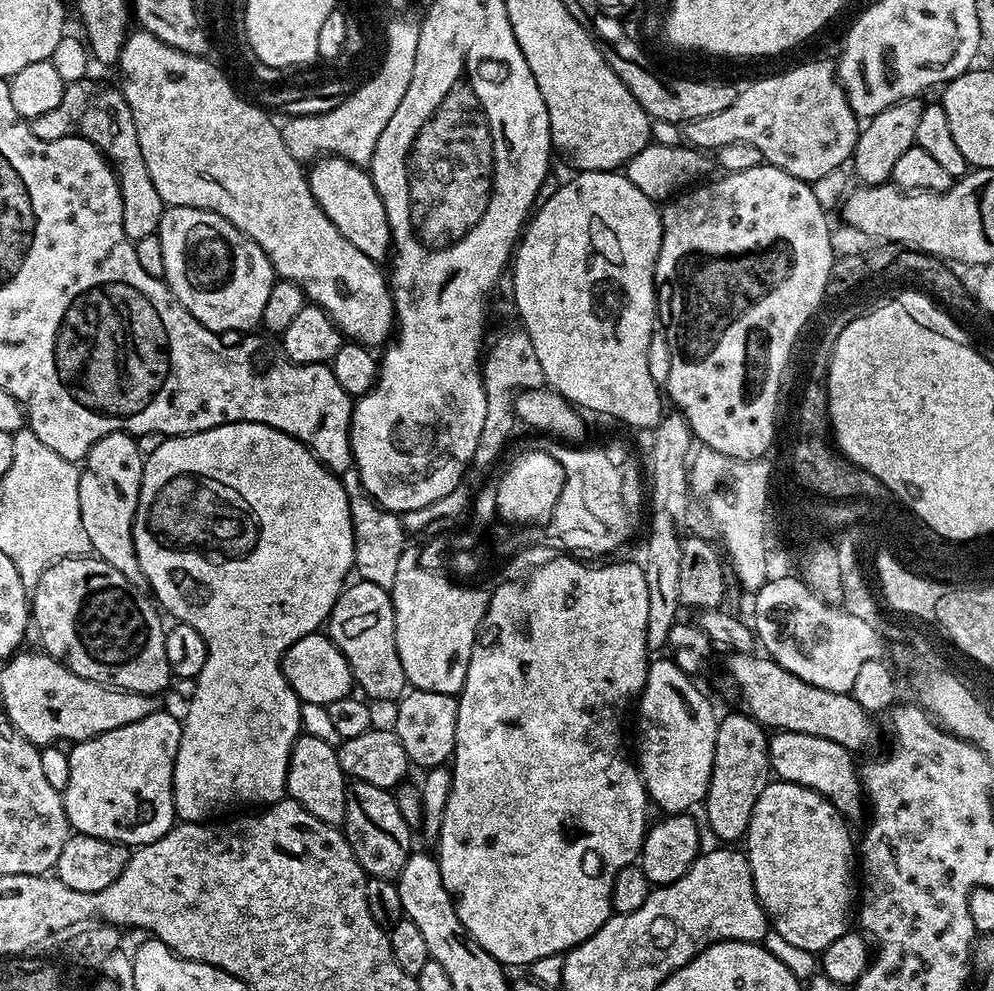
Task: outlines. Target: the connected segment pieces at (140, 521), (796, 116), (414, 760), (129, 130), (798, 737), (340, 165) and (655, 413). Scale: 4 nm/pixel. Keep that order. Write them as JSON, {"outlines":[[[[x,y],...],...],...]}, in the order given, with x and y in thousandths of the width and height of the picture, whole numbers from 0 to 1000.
{"outlines":[[[[224,428],[218,432],[212,432],[206,436],[196,436],[190,440],[174,440],[165,442],[160,445],[156,454],[147,460],[145,465],[145,477],[143,478],[143,490],[141,491],[141,502],[139,503],[139,515],[135,523],[135,531],[133,532],[135,539],[135,555],[139,559],[139,567],[145,576],[145,582],[149,584],[149,593],[152,600],[155,602],[156,608],[160,610],[166,619],[170,618],[174,623],[174,627],[182,630],[190,630],[195,632],[195,636],[199,636],[199,640],[203,640],[203,644],[209,653],[209,663],[207,664],[207,672],[203,672],[200,682],[197,683],[198,695],[195,697],[193,705],[188,707],[189,724],[184,724],[183,738],[181,740],[181,756],[177,762],[177,772],[175,773],[175,789],[173,796],[175,797],[175,813],[177,814],[178,824],[185,829],[209,829],[220,819],[225,819],[228,815],[233,815],[236,811],[262,811],[261,813],[273,813],[279,811],[281,807],[287,806],[290,797],[290,770],[292,769],[292,761],[294,755],[298,751],[298,747],[304,742],[302,714],[304,707],[296,700],[296,696],[292,692],[292,688],[288,688],[284,667],[286,658],[292,652],[296,652],[296,648],[300,648],[300,644],[304,644],[308,640],[319,637],[329,627],[330,622],[334,618],[334,613],[338,609],[338,605],[342,602],[343,597],[348,592],[348,586],[351,584],[351,579],[355,576],[357,567],[357,543],[356,535],[354,534],[352,507],[349,505],[348,494],[345,492],[343,481],[339,477],[326,471],[322,464],[304,447],[303,444],[298,444],[295,440],[289,440],[287,436],[276,434],[267,428]]],[[[817,61],[814,65],[805,65],[802,69],[797,69],[794,73],[785,73],[782,77],[769,77],[766,81],[761,81],[758,85],[753,85],[749,89],[745,88],[741,92],[738,103],[734,103],[734,107],[729,109],[721,108],[719,111],[714,111],[710,115],[710,119],[695,119],[692,124],[687,126],[687,144],[703,151],[721,151],[734,144],[755,144],[760,150],[765,151],[772,164],[783,168],[787,172],[791,172],[791,176],[799,176],[799,180],[804,182],[812,182],[818,184],[827,180],[836,173],[848,171],[850,166],[858,160],[858,153],[861,147],[861,141],[865,137],[867,130],[866,122],[863,120],[860,113],[853,106],[853,97],[849,93],[849,88],[845,86],[845,79],[841,76],[841,65],[833,61]]],[[[437,696],[407,697],[398,714],[396,738],[404,749],[413,770],[424,777],[450,772],[459,758],[459,734],[461,733],[461,705],[453,700],[441,700]]],[[[86,79],[76,81],[72,85],[65,85],[62,103],[58,103],[54,111],[49,111],[47,115],[38,115],[38,119],[30,123],[32,134],[43,141],[81,137],[96,145],[109,158],[109,164],[113,166],[113,173],[116,174],[117,182],[121,185],[121,199],[125,205],[125,231],[130,242],[136,244],[148,238],[158,237],[167,207],[159,192],[155,192],[155,184],[151,184],[151,172],[147,172],[147,163],[143,159],[143,147],[139,147],[139,131],[135,127],[135,117],[131,115],[131,107],[120,88],[108,89],[107,86],[93,80]]],[[[782,738],[773,749],[773,773],[784,786],[803,793],[811,793],[815,797],[827,801],[850,825],[861,823],[868,815],[869,818],[871,815],[871,807],[867,802],[865,775],[863,770],[861,771],[861,767],[862,764],[853,759],[850,753],[845,753],[833,745],[816,743],[811,740]]],[[[343,157],[325,158],[317,162],[313,170],[309,175],[310,187],[328,220],[332,220],[335,228],[353,246],[360,248],[360,252],[364,252],[368,260],[379,264],[389,263],[395,249],[394,233],[386,205],[378,195],[373,177],[363,166],[345,161]]],[[[623,173],[584,174],[576,182],[569,183],[547,207],[545,206],[538,211],[517,251],[513,279],[515,274],[515,299],[519,302],[519,315],[523,318],[522,326],[533,337],[533,345],[537,345],[537,353],[541,356],[541,365],[545,365],[545,377],[550,391],[562,396],[579,412],[593,411],[594,414],[606,414],[607,417],[618,418],[625,429],[633,428],[633,433],[658,433],[666,421],[666,413],[664,414],[666,396],[665,393],[664,396],[660,393],[660,383],[656,380],[652,350],[656,347],[656,334],[660,331],[660,290],[662,290],[660,265],[668,239],[668,229],[664,223],[665,211]]]]}

